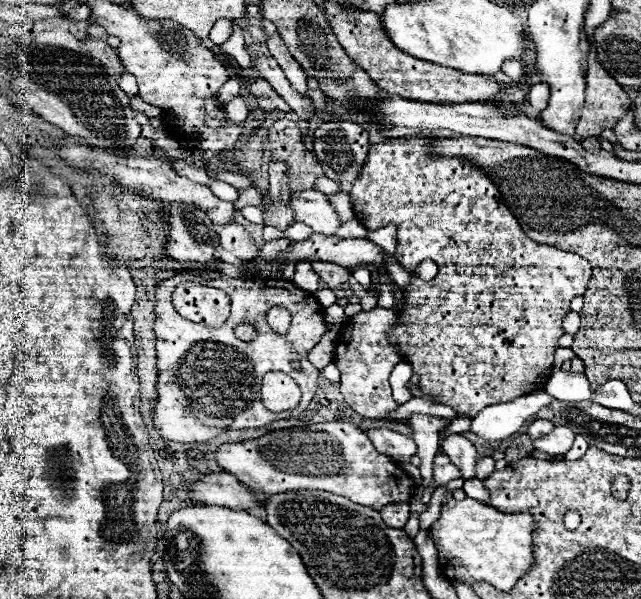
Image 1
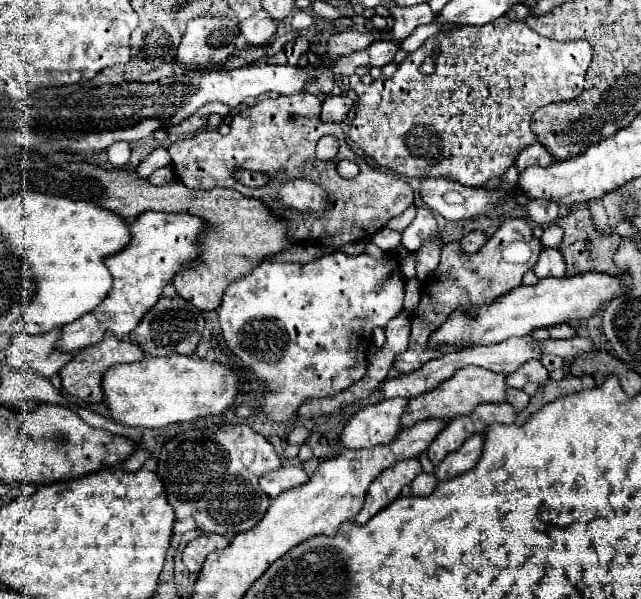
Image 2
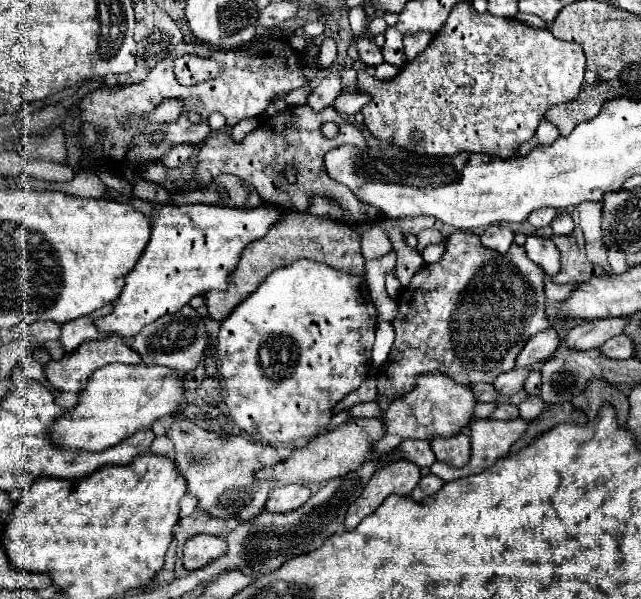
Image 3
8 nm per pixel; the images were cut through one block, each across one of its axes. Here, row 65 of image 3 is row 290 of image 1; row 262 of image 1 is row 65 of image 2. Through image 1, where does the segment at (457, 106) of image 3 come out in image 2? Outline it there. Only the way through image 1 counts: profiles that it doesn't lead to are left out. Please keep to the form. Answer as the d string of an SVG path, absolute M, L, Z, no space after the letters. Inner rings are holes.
M496 18L496 22L488 22L484 26L462 26L458 30L452 30L448 34L436 34L432 38L428 38L416 52L410 52L408 58L398 64L398 70L392 78L376 78L370 84L360 82L356 86L356 94L358 94L358 102L356 102L356 118L350 124L350 138L382 168L404 174L410 178L428 178L428 176L444 176L444 178L452 178L456 182L462 182L464 186L484 186L492 180L498 180L518 158L520 150L524 150L526 146L530 146L536 140L536 134L530 128L530 120L532 114L540 108L540 106L548 106L552 102L566 102L566 100L574 100L582 94L584 90L584 76L586 70L592 62L592 46L588 46L586 40L570 40L570 42L556 42L550 38L544 38L540 34L536 34L534 30L530 30L524 22L520 20L508 20L508 18ZM434 50L440 50L438 58L436 58L436 72L432 76L424 76L420 74L420 64L434 56Z

